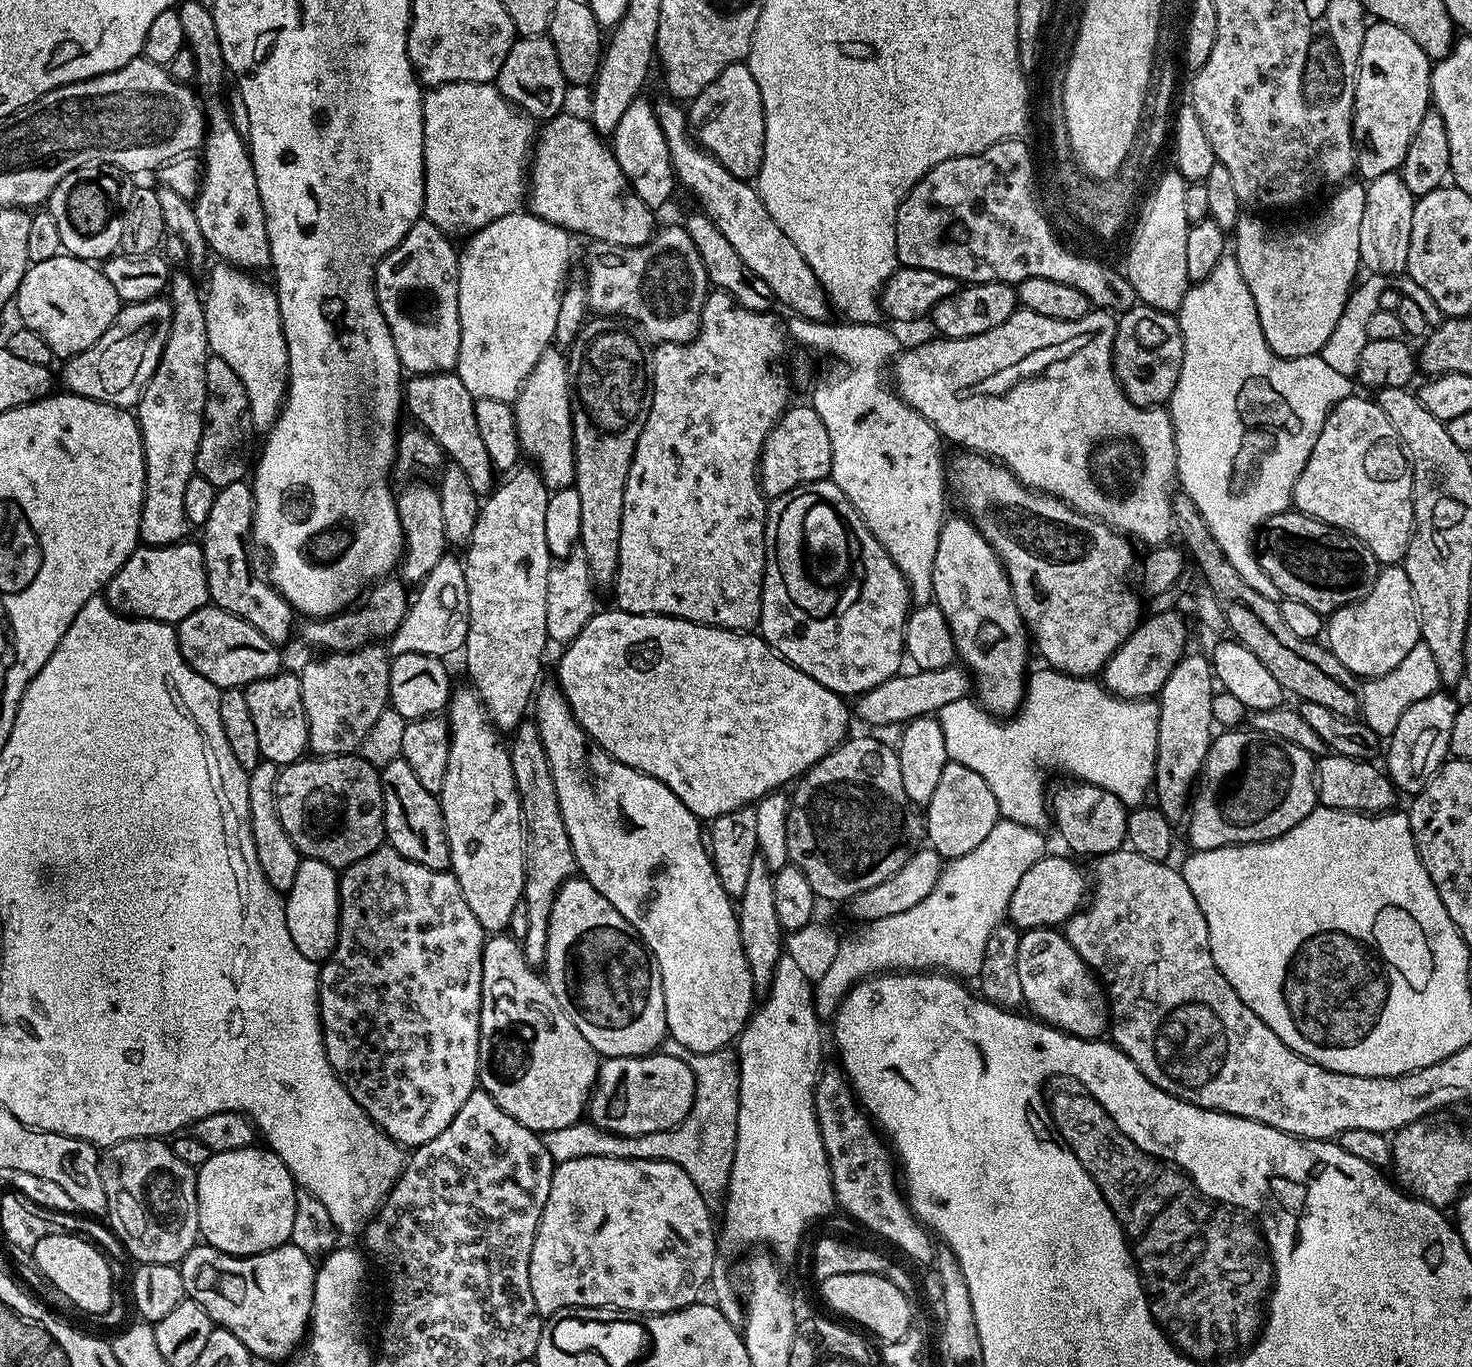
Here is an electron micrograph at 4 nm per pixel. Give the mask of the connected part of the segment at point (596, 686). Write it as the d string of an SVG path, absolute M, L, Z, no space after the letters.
M597 611L596 615L590 618L590 622L586 622L586 626L582 626L577 636L561 651L564 653L561 654L560 665L556 668L555 683L560 685L562 694L582 730L586 730L586 734L599 748L609 752L618 762L665 784L701 821L711 822L722 814L730 814L739 808L755 805L757 800L768 793L799 781L804 773L809 772L824 756L830 755L849 735L850 708L849 705L848 708L844 705L847 704L845 697L822 686L822 682L814 682L810 674L802 674L802 670L798 670L775 652L764 641L763 636L749 634L744 630L712 628L708 624L680 620L676 616L639 616L633 612L611 611Z

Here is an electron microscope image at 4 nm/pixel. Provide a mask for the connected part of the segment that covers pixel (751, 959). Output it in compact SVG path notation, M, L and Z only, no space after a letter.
M757 854L750 862L746 890L742 890L742 894L738 897L738 930L742 938L742 950L750 966L752 987L756 990L766 990L772 985L774 966L778 966L778 958L785 955L786 933L778 922L778 914L774 907L773 875L764 859Z

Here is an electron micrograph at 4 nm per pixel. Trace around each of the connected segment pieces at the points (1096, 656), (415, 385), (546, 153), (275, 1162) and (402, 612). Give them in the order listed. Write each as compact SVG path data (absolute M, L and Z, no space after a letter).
M964 450L959 454L961 456L956 456L953 460L951 457L950 463L947 465L947 487L950 489L951 495L952 492L956 495L956 500L960 503L959 511L972 521L973 526L984 535L986 542L990 542L990 546L996 551L996 557L1000 559L1000 565L1008 574L1008 581L1012 587L1012 597L1018 606L1020 617L1024 619L1027 631L1034 641L1035 651L1037 648L1040 651L1041 658L1044 659L1041 661L1047 667L1054 668L1058 672L1064 672L1067 676L1095 677L1103 669L1104 663L1118 650L1118 646L1122 646L1122 642L1126 642L1126 638L1130 638L1130 634L1140 625L1142 619L1142 600L1140 602L1139 598L1128 589L1128 571L1131 568L1133 571L1134 568L1134 560L1132 564L1133 541L1125 536L1123 532L1118 532L1115 528L1109 528L1101 520L1096 520L1093 516L1086 516L1077 508L1071 508L1069 504L1065 504L1057 496L1049 496L1036 491L1034 488L1028 488L1003 464L987 456L981 456L979 452Z
M455 371L430 372L427 376L413 375L409 380L412 381L409 384L407 381L402 388L407 415L409 412L416 419L413 421L439 442L440 451L451 463L462 466L472 489L480 497L487 497L498 483L498 472L493 468L490 454L486 454L486 446L478 434L478 421L474 418L476 400L470 390L462 386Z
M561 114L551 117L547 121L548 124L545 128L539 129L538 135L534 141L534 147L532 149L532 159L530 161L530 187L526 192L526 204L530 209L533 216L542 218L546 222L550 222L554 226L564 228L570 234L576 234L581 232L584 236L593 236L593 241L609 245L614 248L629 248L630 246L642 246L652 237L652 233L656 231L658 227L658 221L655 220L653 209L646 206L646 202L642 202L642 198L638 198L638 194L634 194L634 190L630 186L630 182L626 178L626 174L622 174L622 166L618 166L615 154L612 153L611 147L607 143L604 144L601 137L598 135L595 128L592 127L591 119L580 116L567 116L567 114Z
M264 1146L213 1152L196 1174L203 1243L228 1256L257 1256L289 1243L298 1185L278 1154Z
M399 578L375 581L363 593L362 599L352 607L335 612L333 616L305 619L303 621L305 624L301 628L299 625L298 636L306 643L313 644L316 648L324 648L320 650L328 652L353 652L367 644L383 641L391 637L392 633L398 630L402 618L406 618L410 603L410 592L407 590L409 591L405 581Z

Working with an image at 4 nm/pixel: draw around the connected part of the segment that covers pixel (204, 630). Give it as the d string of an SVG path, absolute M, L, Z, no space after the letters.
M205 606L194 610L194 614L186 614L175 629L182 658L195 672L202 674L204 680L214 682L218 689L244 688L281 671L281 649L262 638L250 622L221 608Z

